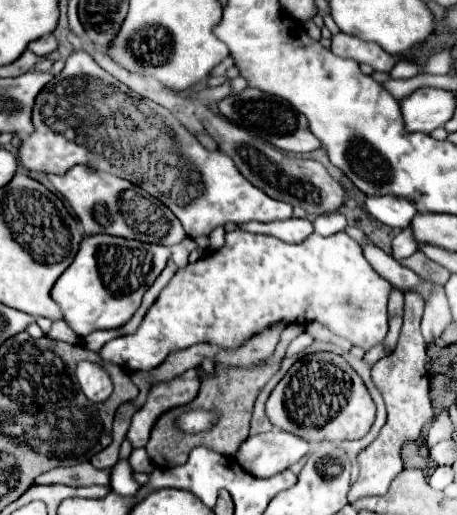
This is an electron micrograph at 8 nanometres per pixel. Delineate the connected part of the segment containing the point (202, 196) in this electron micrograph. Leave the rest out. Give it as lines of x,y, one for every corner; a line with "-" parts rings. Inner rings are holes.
76,51
66,61
64,71
54,77
46,89
36,97
34,105
34,133
20,147
20,161
30,171
56,173
62,175
74,165
86,165
96,171
104,171
110,175
118,175
128,179
158,197
168,209
180,219
188,237
208,235
216,227
224,227
226,223
242,225
248,221
276,221
290,219
292,205
268,197
264,191
254,187
242,173
236,169
234,161
220,151
206,151
200,141
164,107
156,105
150,99
140,97
124,83
106,73
88,53

